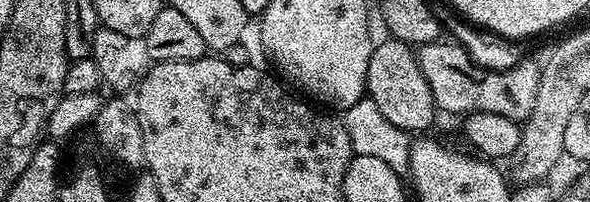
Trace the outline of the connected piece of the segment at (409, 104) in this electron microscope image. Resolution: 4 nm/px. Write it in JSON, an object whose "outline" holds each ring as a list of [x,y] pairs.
{"outline":[[[385,38],[375,43],[372,54],[368,58],[368,74],[366,75],[366,92],[368,99],[376,102],[380,114],[392,122],[392,126],[400,126],[400,130],[411,134],[422,134],[434,120],[436,105],[432,98],[432,90],[428,86],[428,78],[424,78],[424,70],[420,70],[415,49],[403,41]]]}

